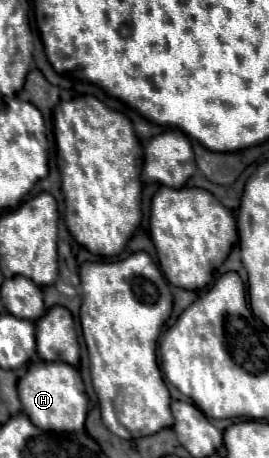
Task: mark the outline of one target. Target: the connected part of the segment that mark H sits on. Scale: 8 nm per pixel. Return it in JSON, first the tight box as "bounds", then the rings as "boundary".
{"bounds":[19,361,87,431],"boundary":[[[35,361],[19,379],[19,399],[23,413],[47,431],[83,431],[87,417],[87,395],[75,367],[61,361]]]}

